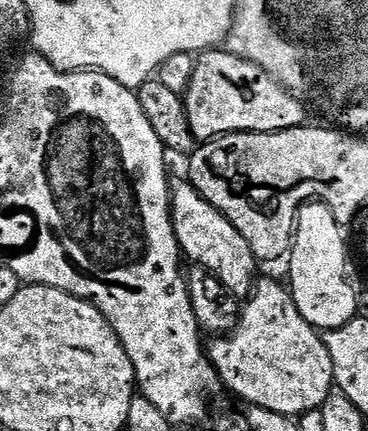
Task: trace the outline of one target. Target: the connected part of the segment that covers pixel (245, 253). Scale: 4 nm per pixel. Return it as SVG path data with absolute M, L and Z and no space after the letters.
M183 182L171 189L172 194L172 222L176 227L176 237L180 243L180 251L185 257L193 261L193 265L205 268L212 273L231 295L237 298L251 297L254 285L257 283L256 267L258 261L252 253L252 247L246 242L242 234L230 223L225 216L202 194L198 194L191 182Z

